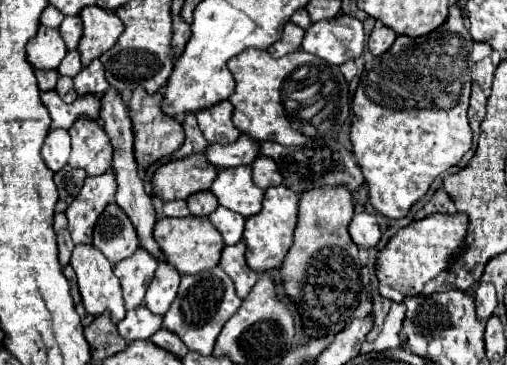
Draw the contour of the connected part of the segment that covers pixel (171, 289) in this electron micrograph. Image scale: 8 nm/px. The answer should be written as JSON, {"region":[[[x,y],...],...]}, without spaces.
{"region":[[[161,262],[155,278],[151,280],[147,294],[145,294],[145,306],[155,312],[155,314],[165,314],[171,306],[171,302],[177,296],[177,288],[179,288],[179,272],[175,272],[175,268],[167,262]]]}

